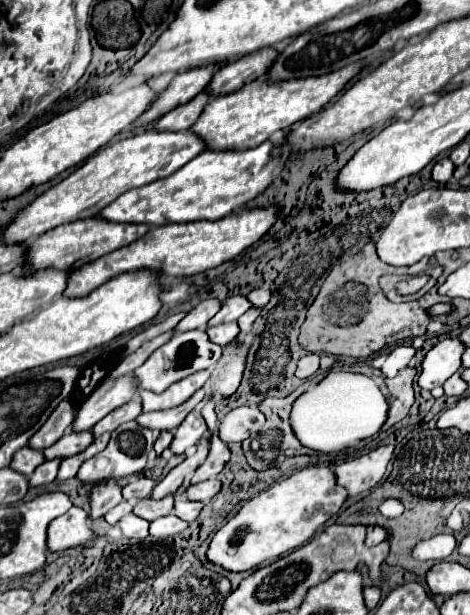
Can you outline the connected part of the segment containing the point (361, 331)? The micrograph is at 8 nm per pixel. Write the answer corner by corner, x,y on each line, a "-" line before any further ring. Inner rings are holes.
367,243
355,255
347,255
347,257
339,259
329,269
329,275
327,275
325,283
321,285
319,295
307,309
307,319
301,325
301,335
299,335
301,347
307,349
309,353
323,351
329,355
343,355
343,357
347,355
347,357
365,359
365,357
381,351
387,345
387,341
383,341
385,337
391,337
411,325
429,323
431,317
427,315
427,307
447,299
437,293
437,287
427,291
421,299
405,301
405,303
391,303
379,287
379,279
387,273
415,275
415,273
423,273
427,267
429,267
427,259
421,259
417,265
411,265
411,267
385,265
377,257
375,243
-
321,321
323,321
323,327
321,327

